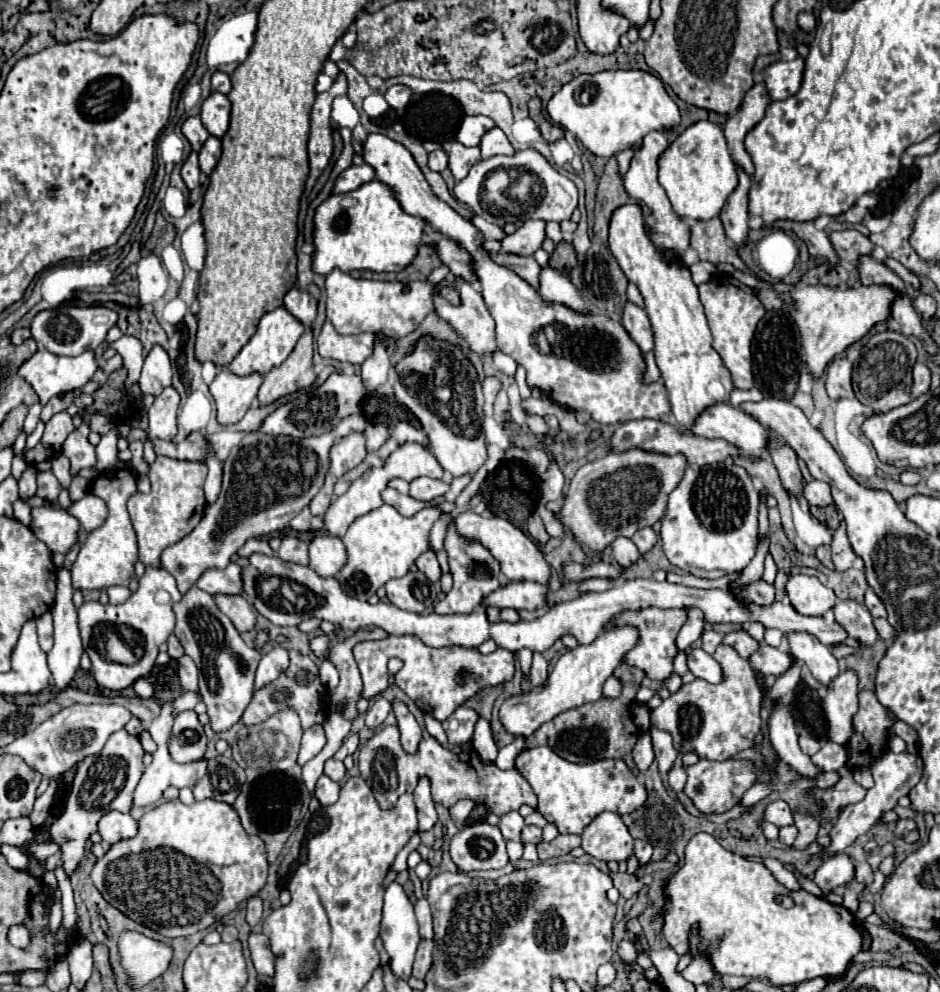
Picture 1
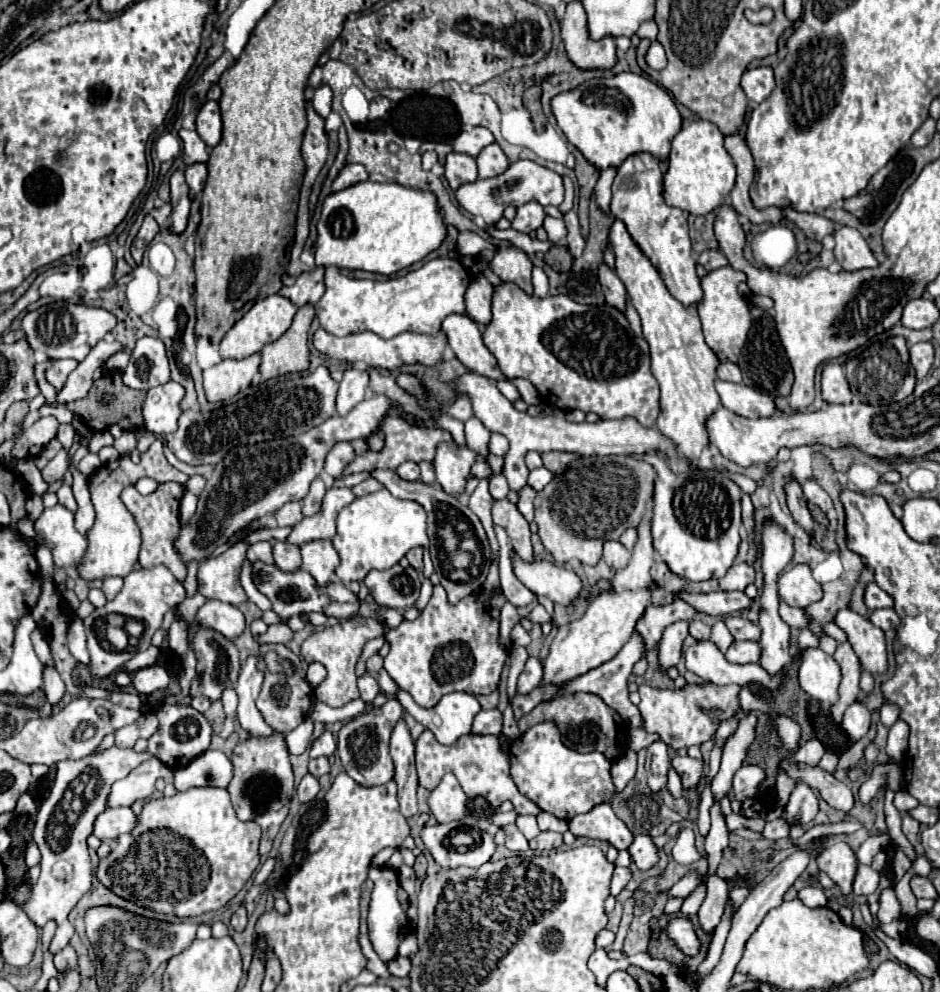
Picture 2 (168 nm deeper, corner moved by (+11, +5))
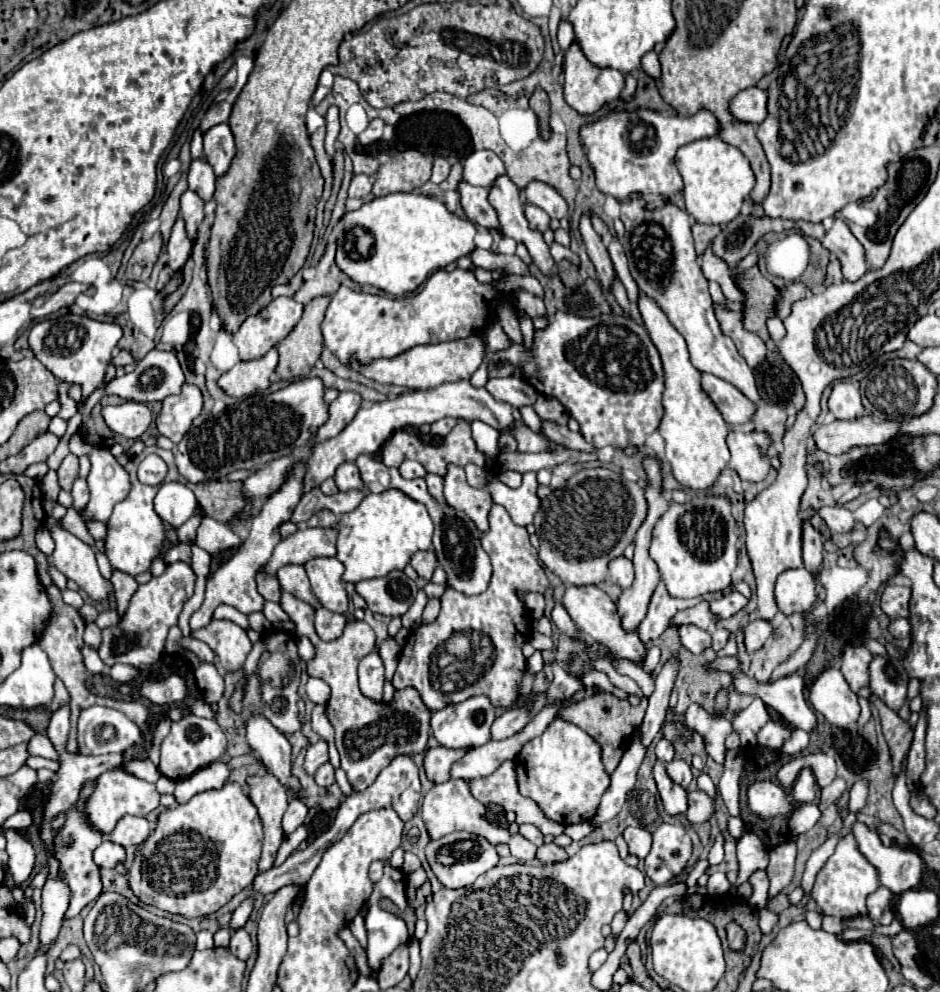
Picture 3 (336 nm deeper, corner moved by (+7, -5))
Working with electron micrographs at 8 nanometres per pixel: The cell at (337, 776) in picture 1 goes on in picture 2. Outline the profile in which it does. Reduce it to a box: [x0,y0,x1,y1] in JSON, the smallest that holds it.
[308,758,330,778]

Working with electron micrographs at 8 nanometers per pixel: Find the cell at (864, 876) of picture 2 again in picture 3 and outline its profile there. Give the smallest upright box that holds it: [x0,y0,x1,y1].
[866,886,892,922]

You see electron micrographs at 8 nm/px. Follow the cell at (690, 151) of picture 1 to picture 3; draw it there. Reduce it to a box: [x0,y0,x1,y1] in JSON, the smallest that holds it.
[676,136,754,224]

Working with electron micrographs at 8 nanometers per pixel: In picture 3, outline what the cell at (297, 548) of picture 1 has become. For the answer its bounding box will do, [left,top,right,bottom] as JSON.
[278,564,318,608]

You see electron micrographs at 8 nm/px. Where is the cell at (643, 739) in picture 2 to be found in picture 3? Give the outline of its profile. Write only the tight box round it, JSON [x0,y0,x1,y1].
[656,738,674,762]

